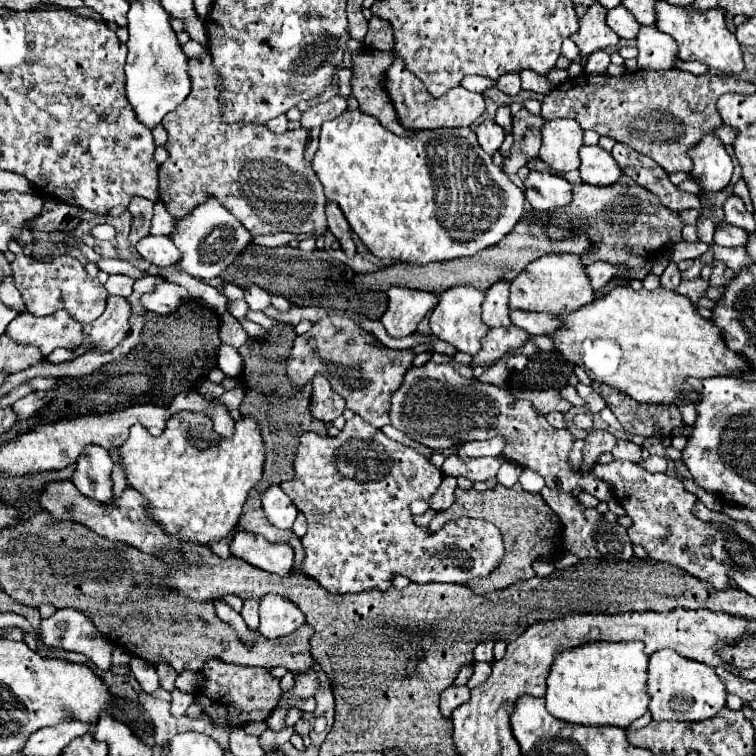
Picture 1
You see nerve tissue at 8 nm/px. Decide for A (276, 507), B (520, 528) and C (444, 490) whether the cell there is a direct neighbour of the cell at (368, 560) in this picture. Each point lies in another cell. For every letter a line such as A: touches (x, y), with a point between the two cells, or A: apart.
A: touches (289, 497)
B: touches (486, 521)
C: touches (436, 488)

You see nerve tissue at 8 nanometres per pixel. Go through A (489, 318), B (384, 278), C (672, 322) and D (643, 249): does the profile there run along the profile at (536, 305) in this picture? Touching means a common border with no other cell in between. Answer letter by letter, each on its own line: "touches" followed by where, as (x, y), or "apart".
A: touches (509, 296)
B: touches (540, 257)
C: touches (578, 308)
D: touches (581, 261)

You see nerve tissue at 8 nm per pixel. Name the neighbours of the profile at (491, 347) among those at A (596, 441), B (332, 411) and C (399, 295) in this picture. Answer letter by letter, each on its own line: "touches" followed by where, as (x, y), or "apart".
A: apart
B: apart
C: apart

